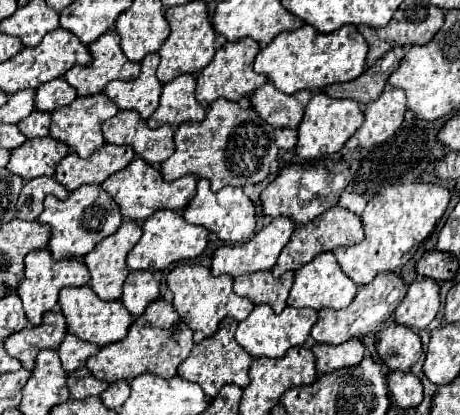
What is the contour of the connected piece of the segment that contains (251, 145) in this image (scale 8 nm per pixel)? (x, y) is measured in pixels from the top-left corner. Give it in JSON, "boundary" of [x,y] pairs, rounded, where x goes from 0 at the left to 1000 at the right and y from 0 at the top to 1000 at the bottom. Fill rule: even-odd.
{"boundary":[[[472,239],[467,248],[454,253],[450,282],[433,296],[398,296],[380,316],[380,369],[350,398],[350,422],[359,436],[380,436],[407,417],[446,427],[459,436],[459,455],[476,460],[489,446],[507,451],[533,451],[546,441],[567,441],[585,422],[585,398],[602,378],[607,359],[593,335],[598,311],[580,301],[572,287],[559,282],[550,263],[524,263],[515,248],[493,243],[493,239]]]}

